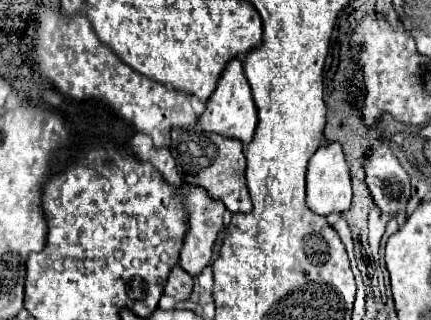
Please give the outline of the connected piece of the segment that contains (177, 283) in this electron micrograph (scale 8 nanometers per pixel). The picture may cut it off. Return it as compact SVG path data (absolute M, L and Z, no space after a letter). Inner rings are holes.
M179 264L173 266L165 284L165 294L171 294L175 300L187 300L191 288L193 288L193 278Z

